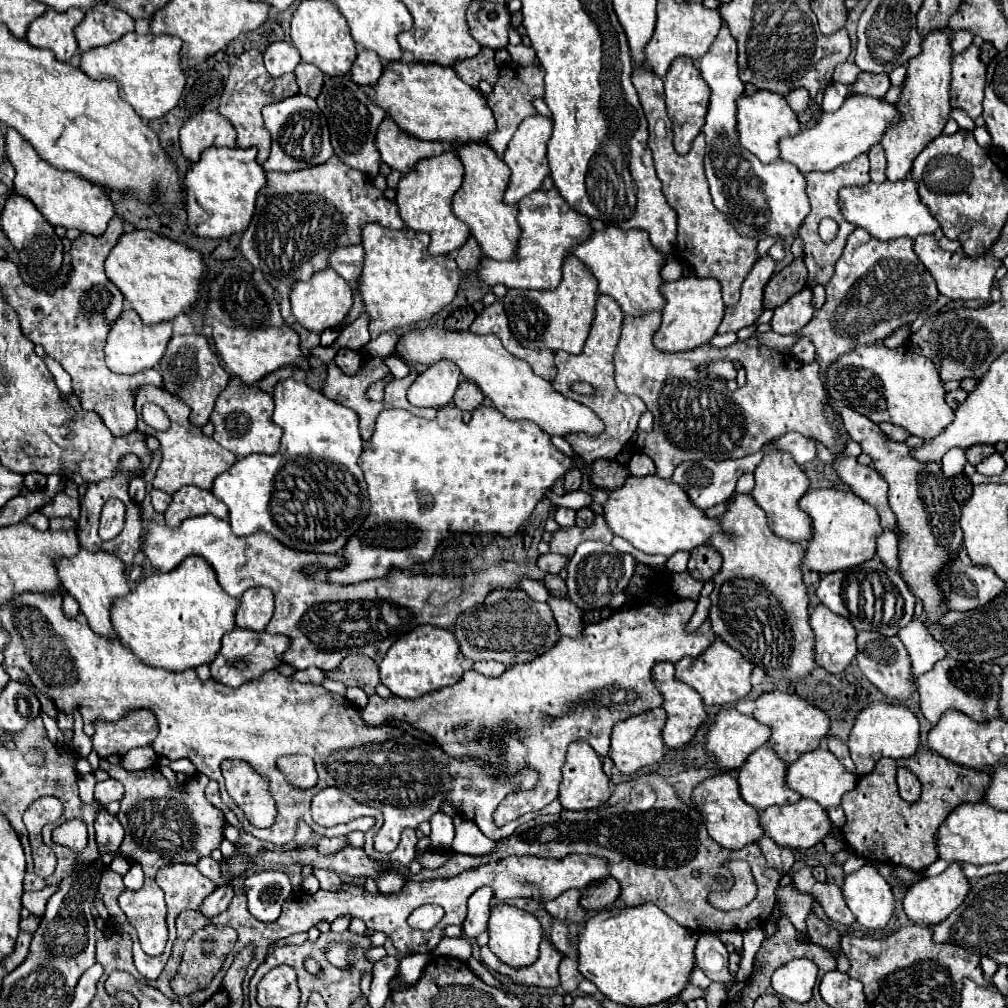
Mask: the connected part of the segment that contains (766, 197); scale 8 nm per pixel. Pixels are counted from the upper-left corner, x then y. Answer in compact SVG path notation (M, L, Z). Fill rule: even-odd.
M724 25L716 35L710 51L700 59L700 73L710 87L710 105L702 133L706 135L706 177L716 209L720 209L740 235L762 239L766 235L788 237L796 233L810 213L806 195L806 179L792 163L760 163L748 149L740 147L736 137L736 99L744 93L744 83L738 77L736 41Z

